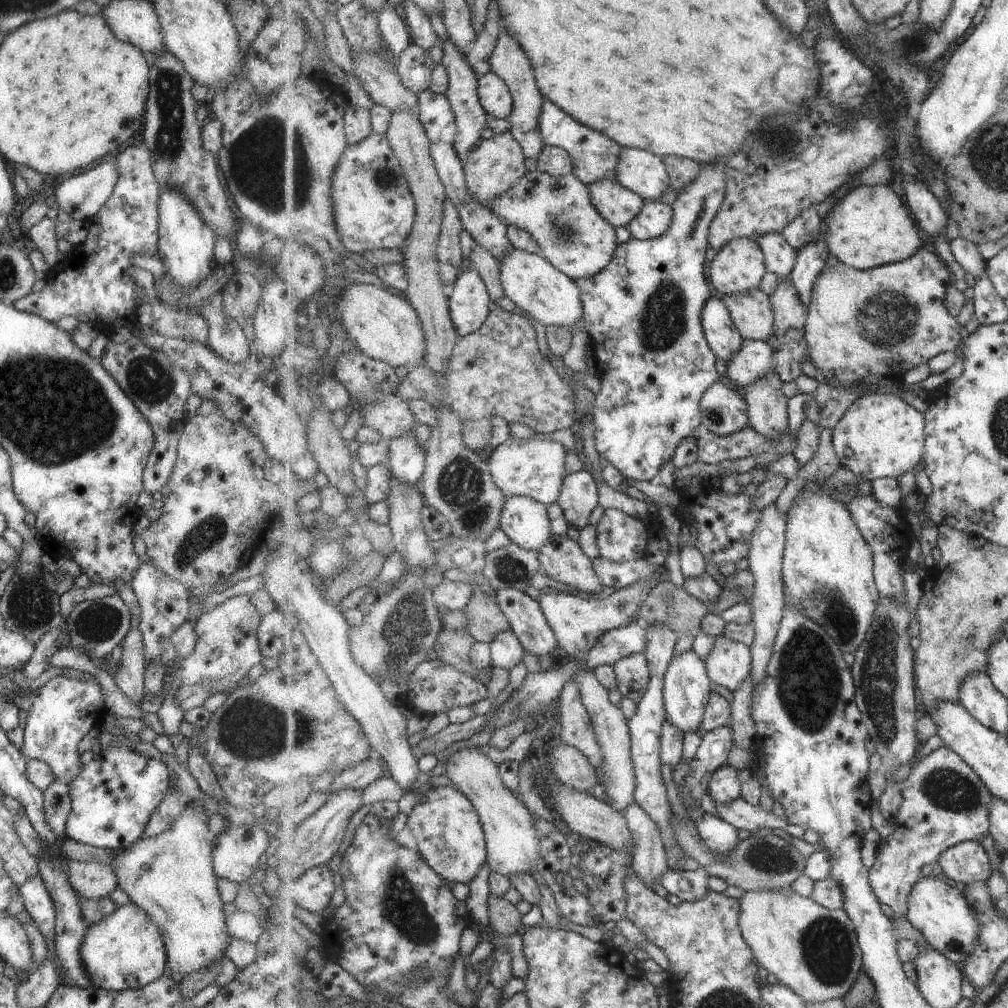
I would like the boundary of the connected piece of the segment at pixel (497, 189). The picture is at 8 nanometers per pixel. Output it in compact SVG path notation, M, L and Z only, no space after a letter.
M510 132L495 134L490 139L483 139L471 151L464 165L469 190L478 202L486 207L493 205L509 189L517 186L528 171L523 147Z

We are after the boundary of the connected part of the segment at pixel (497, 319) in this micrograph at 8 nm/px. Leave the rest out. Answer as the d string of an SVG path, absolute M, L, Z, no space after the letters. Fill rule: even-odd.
M493 306L490 316L478 331L457 339L447 373L437 374L427 365L421 364L409 370L397 394L407 402L419 399L426 400L433 406L445 403L460 416L463 424L473 419L499 416L507 423L523 423L536 433L550 435L558 430L571 428L578 420L575 389L564 381L551 361L541 356L537 334L531 322L523 315L496 306Z

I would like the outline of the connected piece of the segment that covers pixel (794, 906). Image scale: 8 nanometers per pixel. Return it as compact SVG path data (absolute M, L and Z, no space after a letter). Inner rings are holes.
M790 887L744 891L739 900L742 904L740 926L743 936L754 952L755 958L769 972L769 976L775 976L779 983L797 992L806 1004L834 998L845 999L863 972L864 961L854 922L845 909L829 910L810 896L801 896Z

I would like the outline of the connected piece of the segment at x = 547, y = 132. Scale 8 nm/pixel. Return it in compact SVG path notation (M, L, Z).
M544 97L539 126L545 145L558 146L569 152L573 159L574 174L584 183L590 185L603 179L617 178L617 168L619 157L622 156L622 146L615 142L614 139L579 122L578 119L567 114L567 111L559 108L547 97Z

